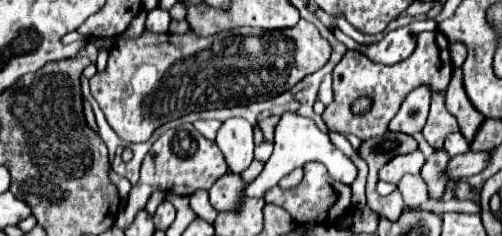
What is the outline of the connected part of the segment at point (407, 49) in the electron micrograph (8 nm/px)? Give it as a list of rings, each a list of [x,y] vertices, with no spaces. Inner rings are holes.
[[[432,19],[412,21],[406,27],[400,27],[396,31],[386,33],[382,41],[372,43],[372,45],[360,45],[360,43],[356,43],[339,29],[334,30],[334,35],[348,49],[360,51],[362,55],[366,55],[374,63],[398,63],[398,61],[406,59],[414,51],[414,45],[416,45],[416,37],[414,35],[416,33],[434,31],[434,29],[436,29],[436,21],[432,21]]]

